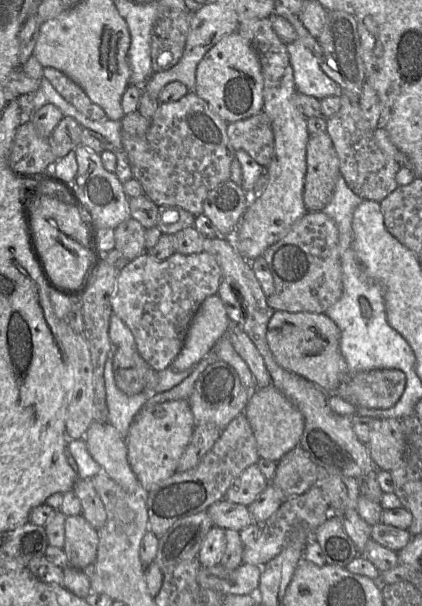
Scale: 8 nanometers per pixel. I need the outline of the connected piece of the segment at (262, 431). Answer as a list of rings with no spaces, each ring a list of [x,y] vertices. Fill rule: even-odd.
[[[273,384],[253,392],[243,414],[252,428],[260,458],[278,462],[286,453],[299,445],[304,431],[304,416]]]

